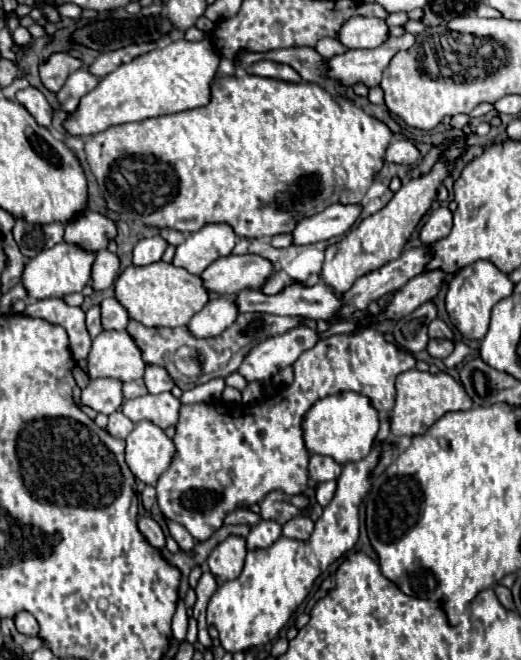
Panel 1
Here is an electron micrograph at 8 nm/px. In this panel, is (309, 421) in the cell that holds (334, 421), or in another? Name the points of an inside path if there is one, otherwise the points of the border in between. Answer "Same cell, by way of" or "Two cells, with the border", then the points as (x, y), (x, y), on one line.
Same cell, by way of (332, 409)

